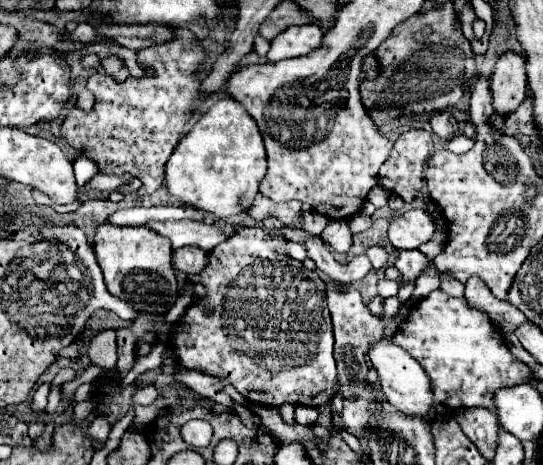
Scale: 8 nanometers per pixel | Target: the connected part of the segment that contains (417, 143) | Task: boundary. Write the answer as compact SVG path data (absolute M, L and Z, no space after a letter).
M410 128L410 130L402 132L392 148L390 158L382 164L382 168L376 176L378 186L382 186L388 192L398 194L406 204L414 202L422 192L424 168L426 168L426 160L432 156L432 152L434 152L434 140L432 140L430 132L426 132L424 128Z

